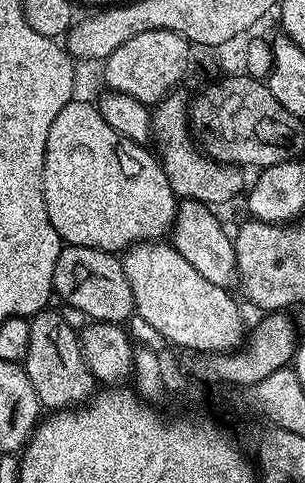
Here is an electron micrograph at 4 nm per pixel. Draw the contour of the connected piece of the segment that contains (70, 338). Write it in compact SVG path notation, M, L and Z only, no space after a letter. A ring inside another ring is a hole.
M45 308L30 319L30 348L23 360L24 370L38 392L45 411L67 410L87 403L97 393L98 383L84 362L77 327L72 327L58 311Z

